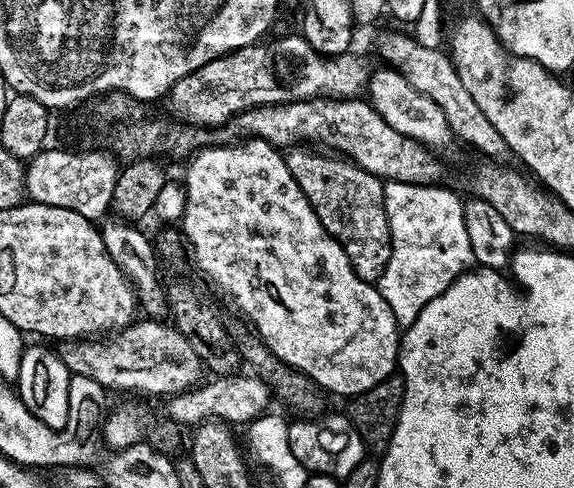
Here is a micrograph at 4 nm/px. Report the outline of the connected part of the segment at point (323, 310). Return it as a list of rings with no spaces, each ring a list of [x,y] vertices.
[[[247,139],[242,143],[216,143],[208,145],[196,152],[194,156],[186,162],[187,181],[182,182],[185,193],[185,207],[181,218],[181,233],[189,246],[189,253],[195,256],[195,265],[220,289],[223,293],[231,296],[231,301],[251,320],[254,336],[262,341],[264,347],[268,349],[277,360],[288,365],[290,369],[297,369],[311,378],[312,382],[320,390],[328,389],[331,393],[336,393],[342,399],[356,397],[358,393],[369,391],[369,387],[377,387],[386,377],[392,376],[396,372],[399,359],[399,343],[401,340],[400,326],[395,323],[395,316],[389,311],[385,299],[379,293],[378,288],[372,282],[362,281],[353,271],[345,251],[335,238],[329,236],[325,227],[317,219],[309,199],[301,191],[297,179],[287,170],[286,156],[276,146],[268,141],[258,139]]]

